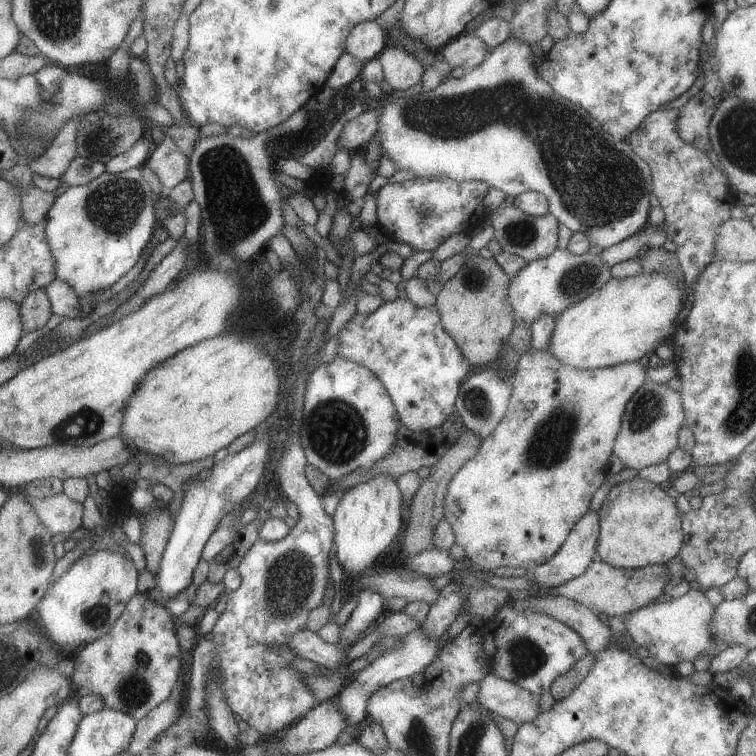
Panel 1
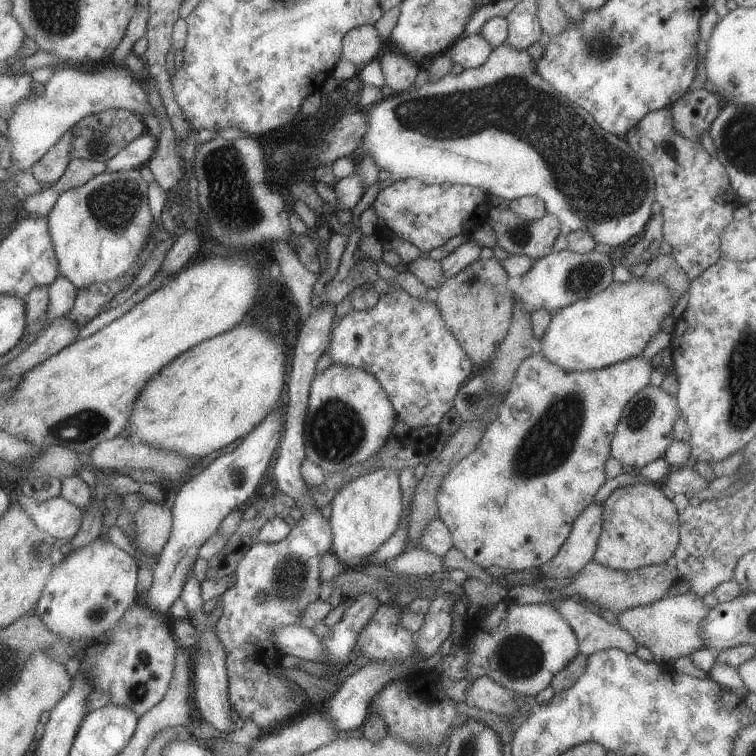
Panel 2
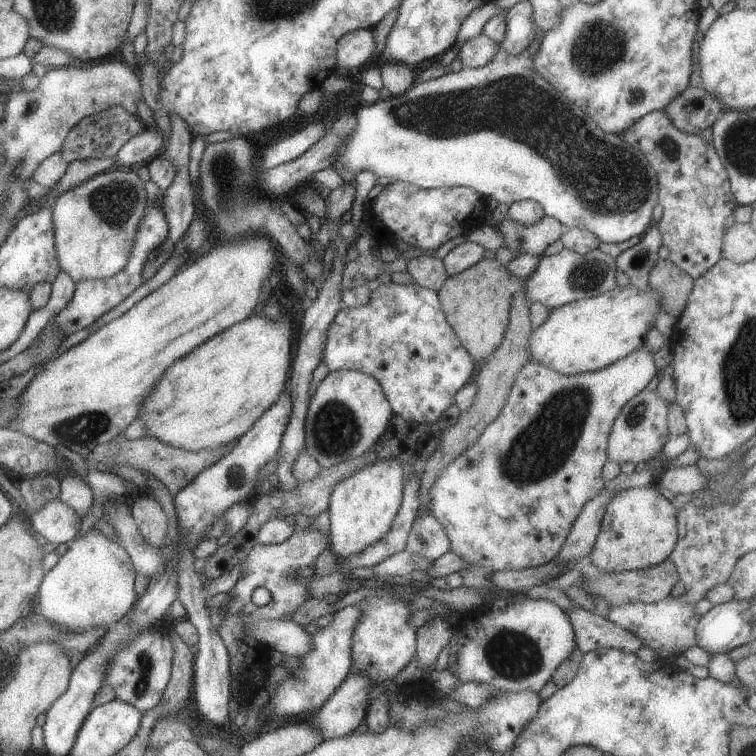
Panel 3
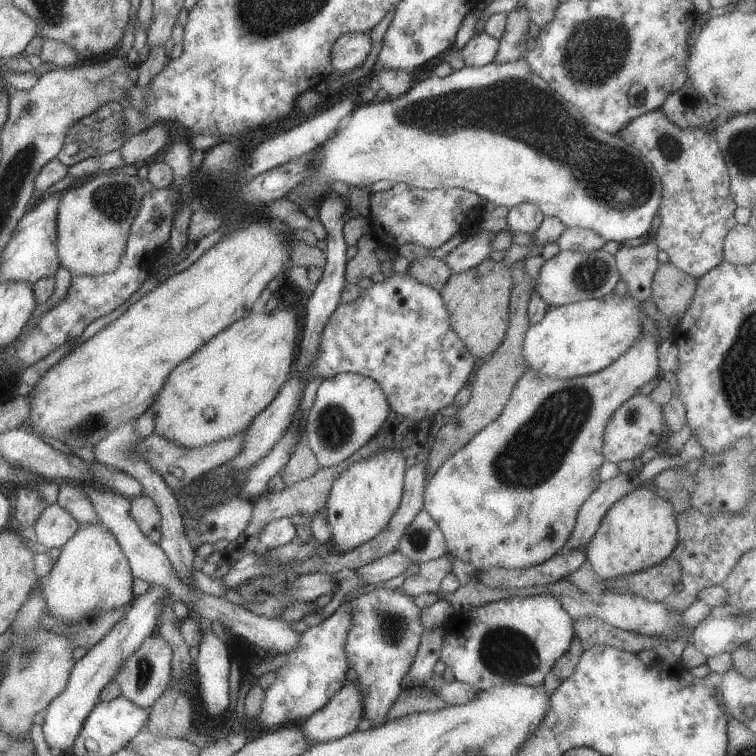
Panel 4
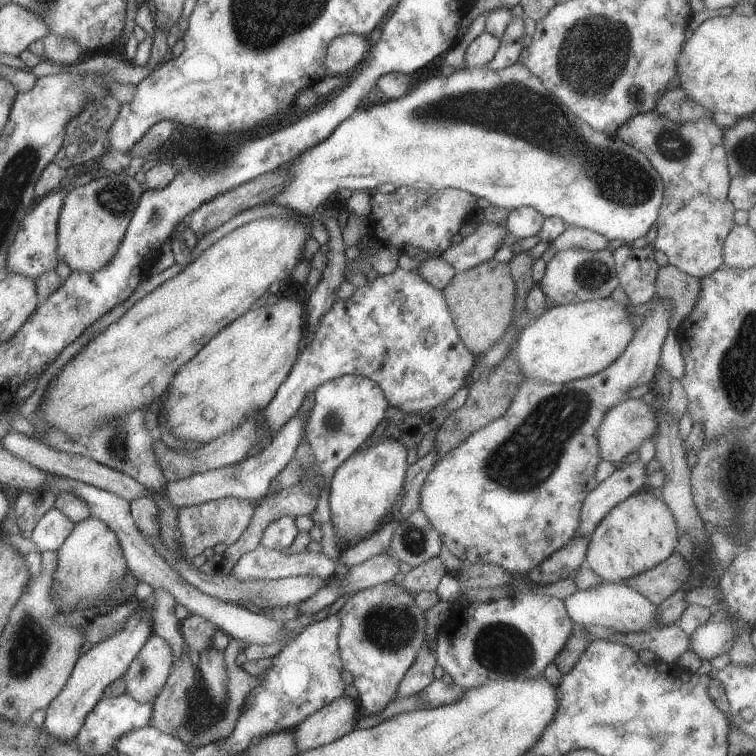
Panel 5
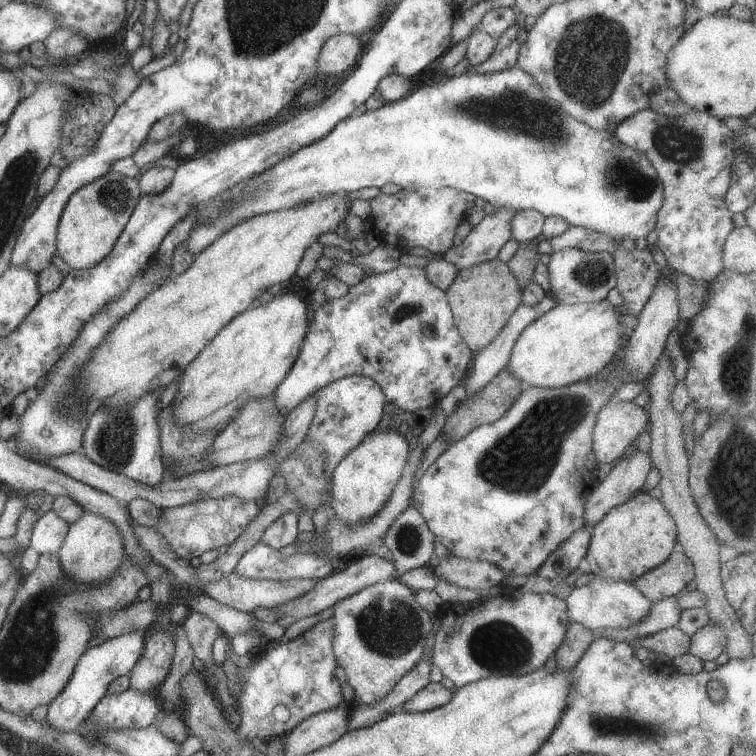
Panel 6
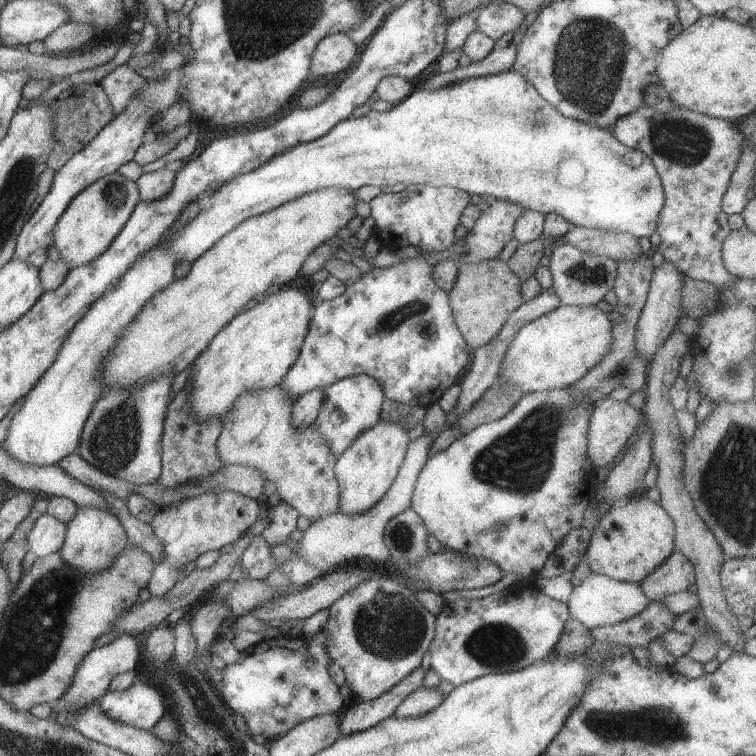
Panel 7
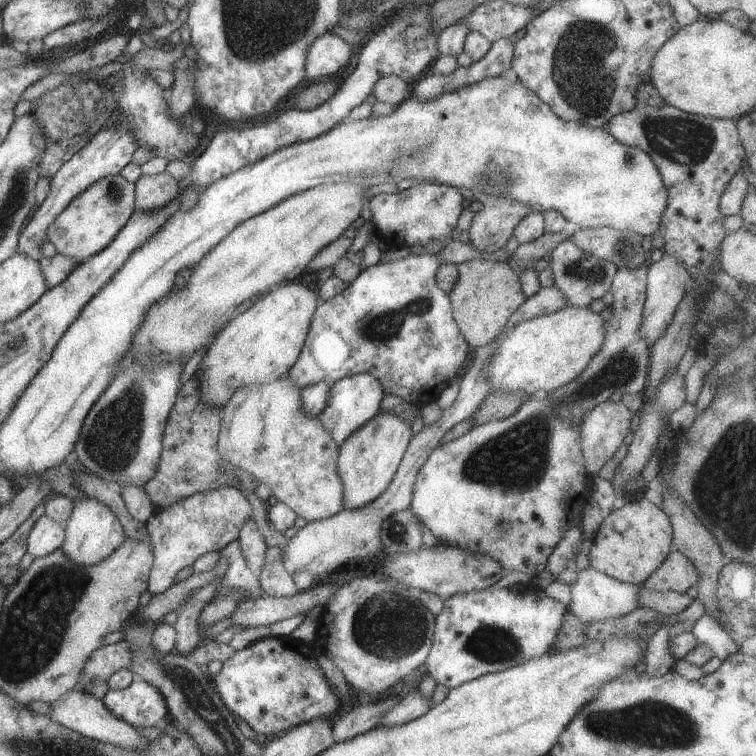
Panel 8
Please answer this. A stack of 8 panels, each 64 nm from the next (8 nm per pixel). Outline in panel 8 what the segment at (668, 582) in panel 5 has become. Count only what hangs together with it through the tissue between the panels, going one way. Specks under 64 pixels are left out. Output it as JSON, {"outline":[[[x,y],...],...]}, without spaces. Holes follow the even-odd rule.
{"outline":[[[671,550],[667,558],[653,570],[641,585],[648,591],[685,593],[698,581],[696,568],[681,551]]]}

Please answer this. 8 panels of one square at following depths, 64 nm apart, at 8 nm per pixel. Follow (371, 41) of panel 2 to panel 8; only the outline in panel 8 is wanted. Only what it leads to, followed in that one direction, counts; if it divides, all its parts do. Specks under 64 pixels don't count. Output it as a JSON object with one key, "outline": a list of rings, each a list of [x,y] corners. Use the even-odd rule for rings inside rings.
{"outline":[[[339,31],[319,35],[306,52],[304,71],[307,81],[335,76],[339,68],[345,68],[353,50],[339,37]]]}

